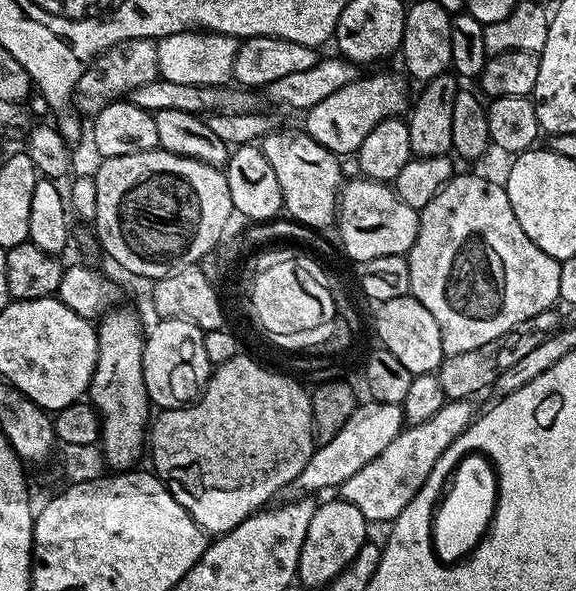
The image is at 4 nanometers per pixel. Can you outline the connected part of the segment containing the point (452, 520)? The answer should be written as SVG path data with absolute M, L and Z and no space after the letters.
M467 448L451 468L447 468L447 476L439 480L439 489L435 491L435 500L431 500L433 523L431 537L427 542L427 552L431 552L431 560L435 560L435 568L463 568L463 564L471 564L475 560L475 552L491 540L491 532L495 532L495 520L499 520L499 504L503 504L503 472L499 472L499 460L487 452L487 448Z

